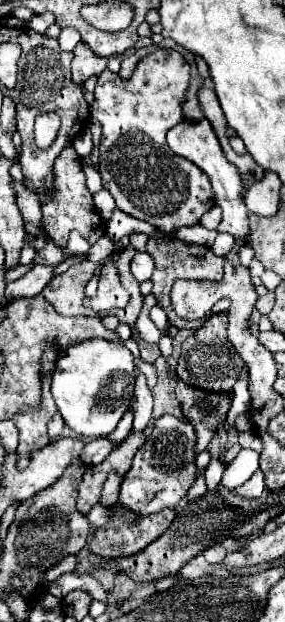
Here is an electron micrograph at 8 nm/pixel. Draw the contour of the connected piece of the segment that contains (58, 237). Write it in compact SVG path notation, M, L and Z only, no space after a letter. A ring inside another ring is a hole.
M77 155L77 173L75 173L75 167L71 167L71 163L67 163L67 159L57 159L53 173L55 173L55 189L57 191L53 193L53 197L41 199L47 235L53 239L53 243L57 247L67 247L67 239L69 239L71 231L79 231L81 237L89 241L89 245L97 243L97 239L103 237L103 233L105 233L105 223L103 223L103 219L99 219L95 205L93 205L93 195L85 185L81 157Z

